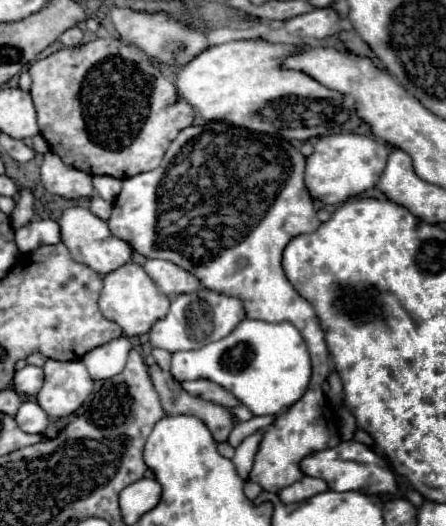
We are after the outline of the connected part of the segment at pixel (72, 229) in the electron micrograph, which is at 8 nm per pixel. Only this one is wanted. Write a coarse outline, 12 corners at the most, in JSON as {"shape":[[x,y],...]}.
{"shape":[[68,207],[58,223],[72,259],[106,275],[132,257],[90,209]]}

